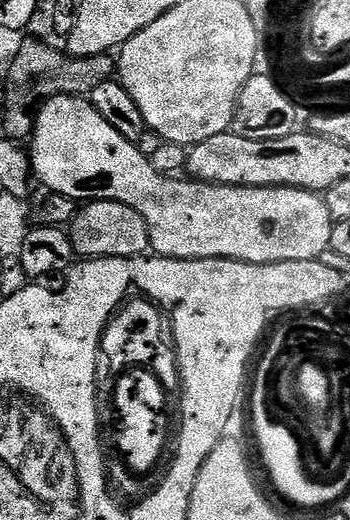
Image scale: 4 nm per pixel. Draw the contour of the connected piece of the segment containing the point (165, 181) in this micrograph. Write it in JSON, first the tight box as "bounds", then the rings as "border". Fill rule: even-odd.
{"bounds":[30,95,333,265],"border":[[[53,95],[39,106],[38,112],[34,117],[34,132],[30,138],[30,160],[32,162],[32,172],[35,180],[40,181],[49,190],[49,194],[57,197],[69,197],[78,203],[87,203],[90,201],[117,201],[126,203],[146,219],[146,227],[150,231],[150,246],[153,254],[161,257],[173,257],[183,261],[197,261],[207,257],[226,257],[230,261],[249,261],[255,265],[269,265],[270,263],[282,263],[283,261],[314,261],[319,259],[324,251],[330,248],[332,244],[333,219],[330,211],[326,211],[326,203],[323,196],[307,193],[301,189],[247,189],[246,187],[230,187],[229,185],[207,185],[201,181],[191,179],[180,180],[173,175],[159,173],[152,165],[151,157],[142,155],[137,142],[127,141],[98,111],[94,111],[91,100],[85,99],[80,95]]]}

